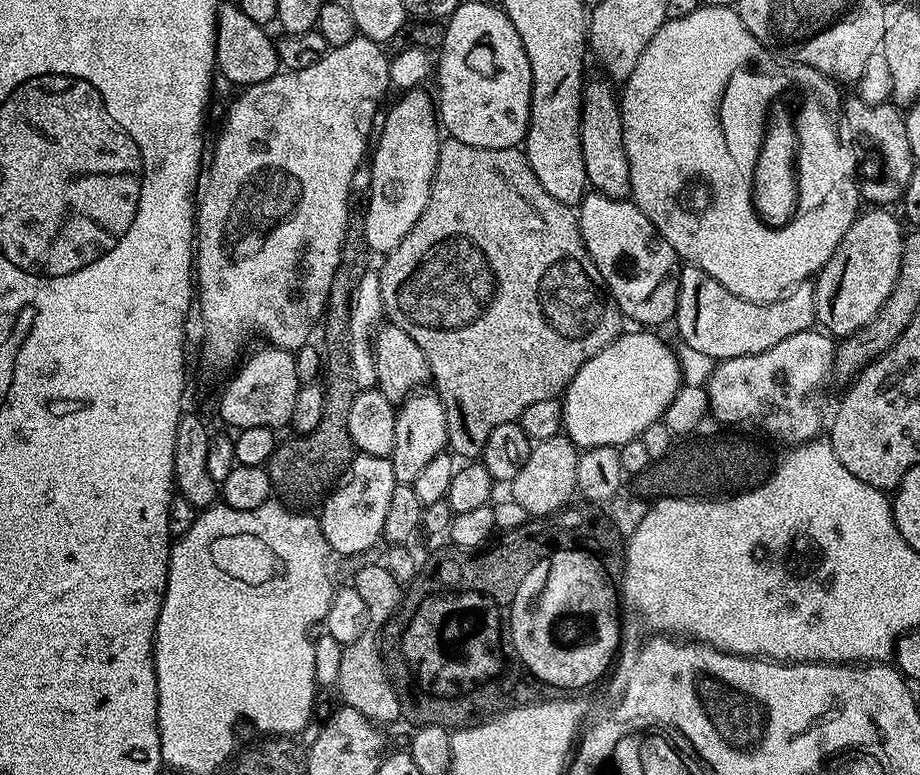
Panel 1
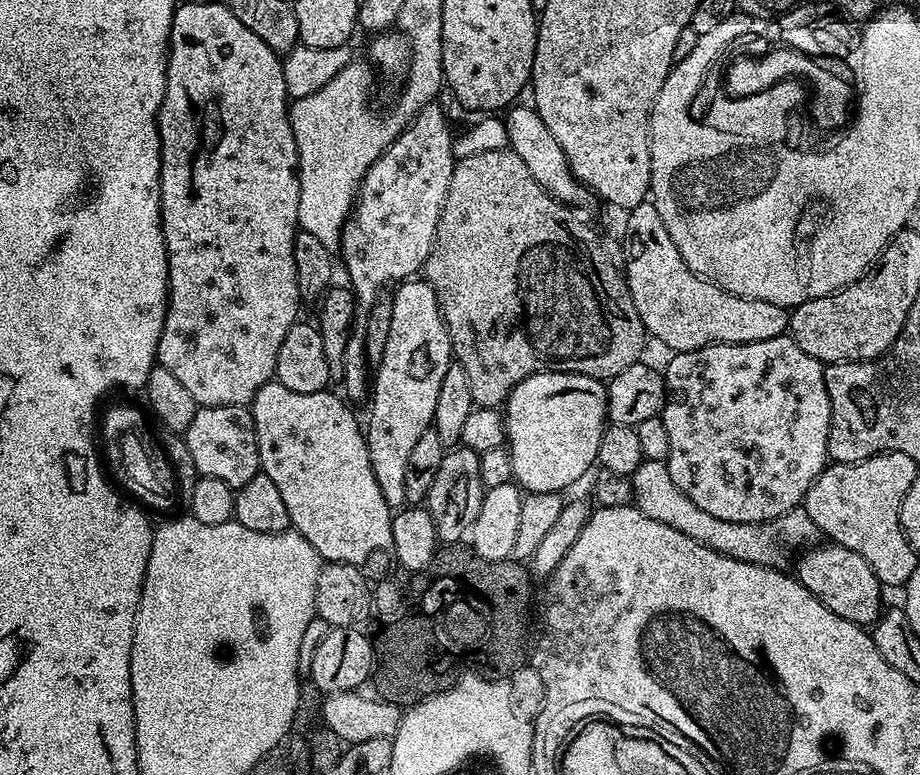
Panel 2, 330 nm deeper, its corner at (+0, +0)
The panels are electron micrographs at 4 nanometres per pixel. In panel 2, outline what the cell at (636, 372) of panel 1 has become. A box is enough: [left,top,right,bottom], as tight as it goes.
[503,372,608,493]

